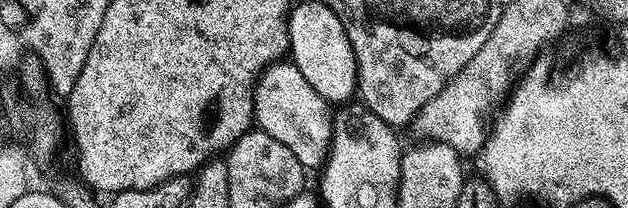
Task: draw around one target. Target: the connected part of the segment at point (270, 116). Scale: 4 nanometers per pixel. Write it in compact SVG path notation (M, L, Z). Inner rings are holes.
M282 60L268 66L253 87L253 117L256 125L263 132L267 132L267 136L279 140L279 144L283 144L293 153L295 160L299 160L303 167L320 168L325 165L325 157L329 155L329 145L333 139L333 115L330 103L325 102L323 96L319 96L319 92L311 88L311 84L307 84L303 72L299 72L299 68L292 61Z

